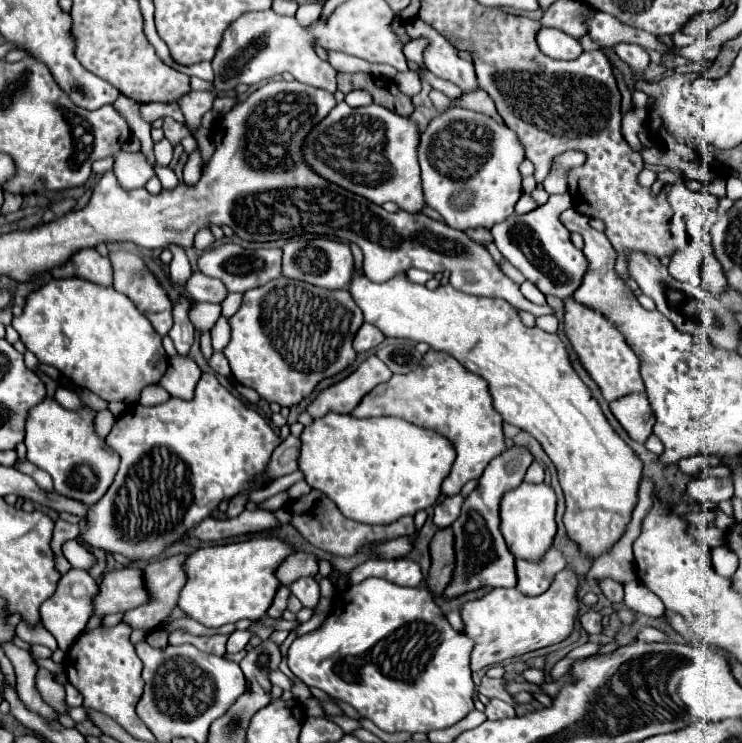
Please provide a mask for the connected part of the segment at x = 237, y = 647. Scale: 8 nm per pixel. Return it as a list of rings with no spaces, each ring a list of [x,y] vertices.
[[[236,630],[236,632],[228,638],[226,650],[228,650],[230,654],[236,654],[236,652],[240,652],[240,650],[246,648],[246,644],[250,642],[250,638],[252,638],[252,634],[250,634],[248,630]]]

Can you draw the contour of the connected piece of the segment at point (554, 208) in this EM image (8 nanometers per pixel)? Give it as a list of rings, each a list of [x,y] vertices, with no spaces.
[[[570,194],[562,196],[550,196],[544,206],[538,206],[536,210],[528,214],[512,214],[512,218],[506,218],[504,222],[498,222],[492,226],[494,244],[502,252],[502,256],[514,264],[526,280],[530,280],[534,286],[540,288],[542,294],[550,294],[556,298],[568,298],[574,294],[574,290],[580,286],[582,276],[586,272],[586,258],[582,250],[574,248],[570,242],[570,232],[560,222],[560,212],[572,206]]]

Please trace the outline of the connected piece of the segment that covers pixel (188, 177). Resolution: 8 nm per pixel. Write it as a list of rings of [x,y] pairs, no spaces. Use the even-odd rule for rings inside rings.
[[[192,152],[186,166],[184,166],[184,182],[188,186],[194,186],[198,180],[200,180],[200,174],[202,174],[202,158],[200,158],[200,152]]]

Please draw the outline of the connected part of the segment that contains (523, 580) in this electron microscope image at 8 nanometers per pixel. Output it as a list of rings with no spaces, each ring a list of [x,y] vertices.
[[[552,548],[546,552],[544,562],[528,562],[516,560],[516,588],[522,594],[538,596],[552,584],[554,576],[566,566],[566,558],[560,550]]]

